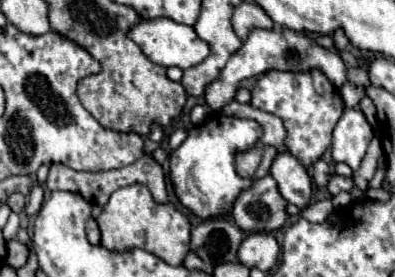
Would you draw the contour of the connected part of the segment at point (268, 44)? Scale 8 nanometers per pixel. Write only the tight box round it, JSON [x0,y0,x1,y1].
[203,29,347,111]

